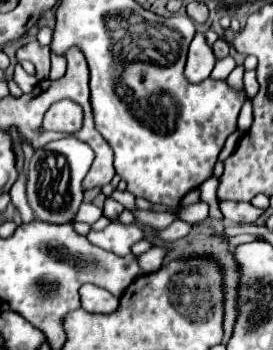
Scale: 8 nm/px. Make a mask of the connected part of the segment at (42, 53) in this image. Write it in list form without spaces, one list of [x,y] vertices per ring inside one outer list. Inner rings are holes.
[[[32,41],[32,43],[24,45],[24,47],[20,47],[16,57],[18,57],[18,62],[30,61],[34,64],[36,68],[35,76],[38,81],[49,77],[51,63],[49,47],[40,47],[38,41]]]

